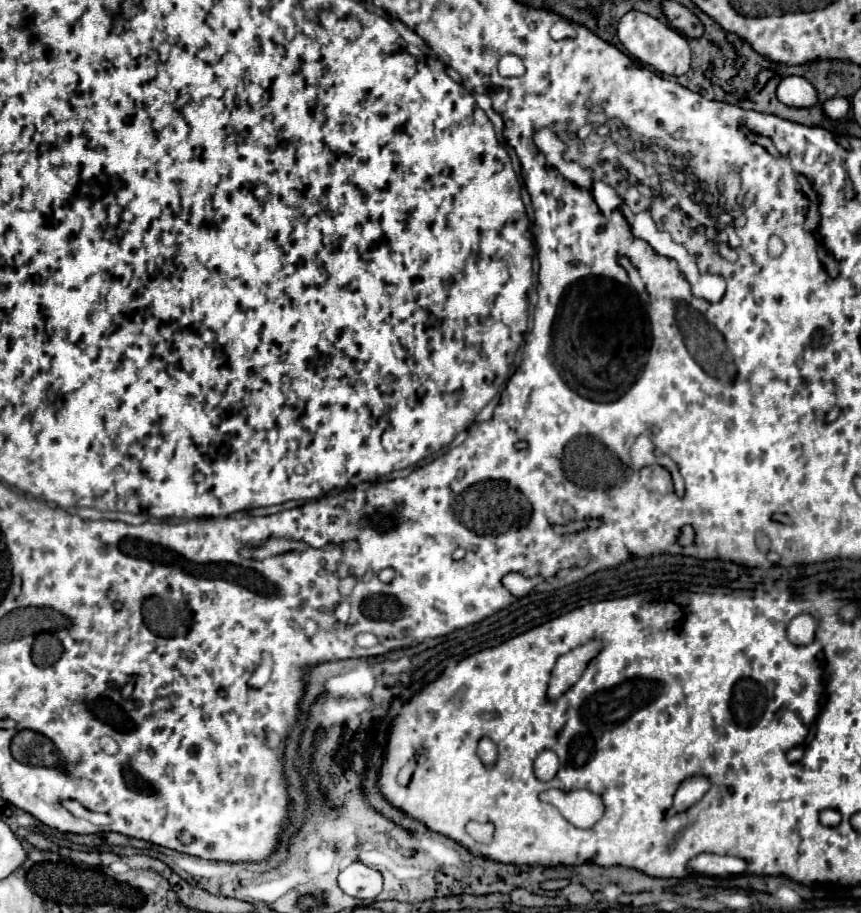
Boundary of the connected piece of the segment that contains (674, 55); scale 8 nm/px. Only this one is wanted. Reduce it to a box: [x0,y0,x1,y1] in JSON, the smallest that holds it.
[618,13,692,77]

